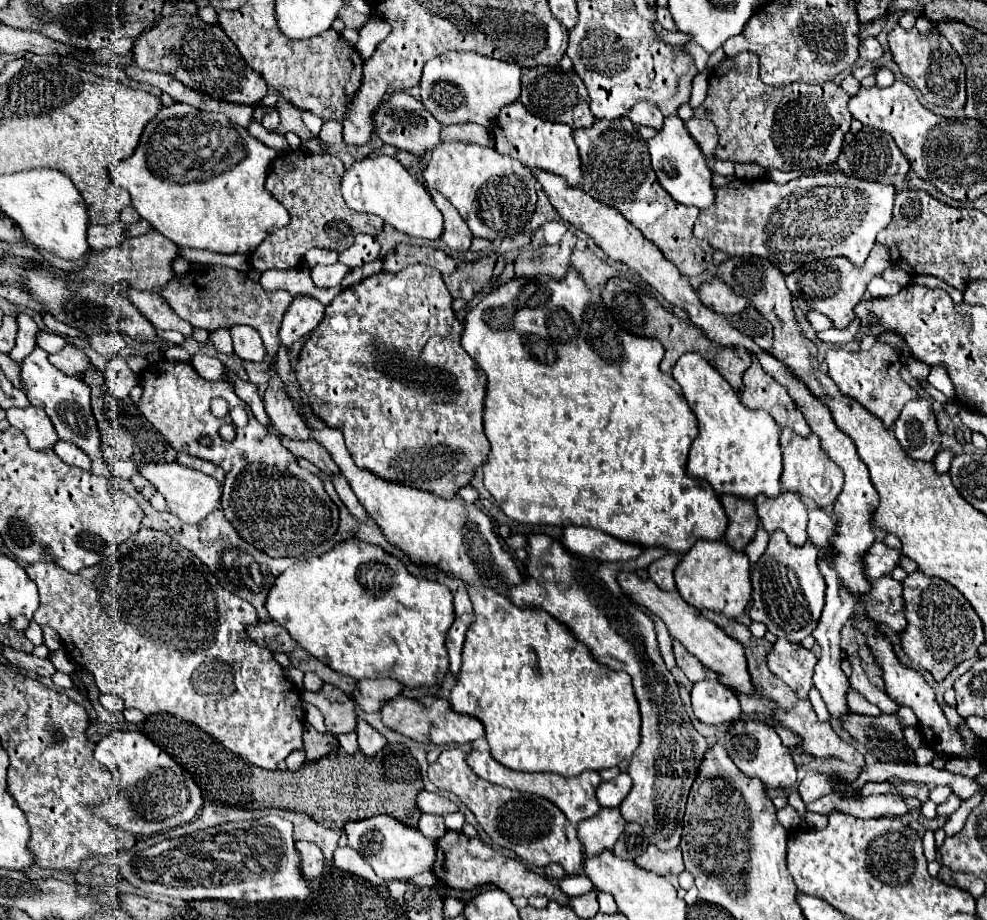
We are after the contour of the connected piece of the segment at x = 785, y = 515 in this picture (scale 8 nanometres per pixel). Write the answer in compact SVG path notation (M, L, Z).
M781 493L775 499L759 495L755 499L759 523L767 533L783 531L787 541L795 547L807 543L807 507L797 493Z

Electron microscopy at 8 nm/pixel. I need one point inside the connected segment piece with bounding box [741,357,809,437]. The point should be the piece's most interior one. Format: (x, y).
(761, 392)

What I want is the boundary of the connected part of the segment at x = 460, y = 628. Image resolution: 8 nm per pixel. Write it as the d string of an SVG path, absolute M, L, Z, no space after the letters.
M455 619L455 623L451 625L451 629L447 633L445 647L449 653L449 667L451 667L453 675L457 675L461 669L461 645L465 641L465 629L467 629L467 625L461 619Z

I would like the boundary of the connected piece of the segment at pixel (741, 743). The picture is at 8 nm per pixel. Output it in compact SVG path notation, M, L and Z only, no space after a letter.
M737 721L723 739L723 745L733 759L733 763L747 775L761 779L767 787L791 787L797 779L795 763L791 757L791 751L783 747L779 735L773 727L761 723L761 721Z

